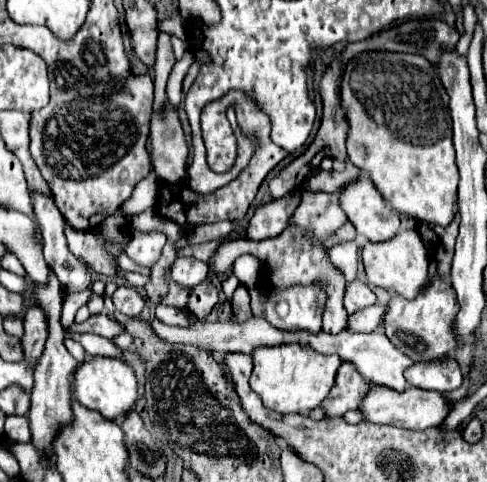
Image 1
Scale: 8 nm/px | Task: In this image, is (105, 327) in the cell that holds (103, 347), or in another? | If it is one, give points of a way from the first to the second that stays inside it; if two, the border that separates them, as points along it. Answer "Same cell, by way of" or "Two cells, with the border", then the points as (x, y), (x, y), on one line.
Two cells, with the border (67, 330), (68, 332), (70, 332), (70, 334), (73, 335), (76, 333), (92, 333), (112, 340)

